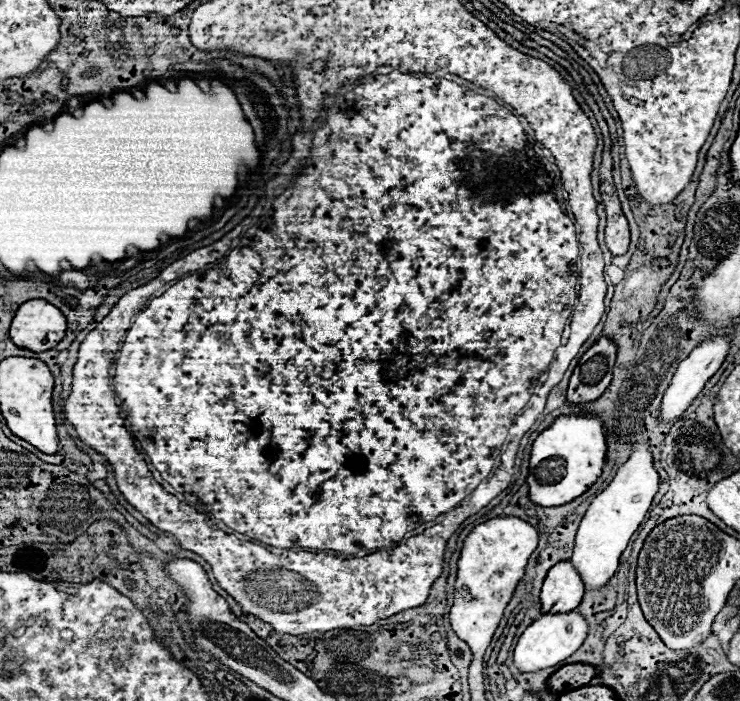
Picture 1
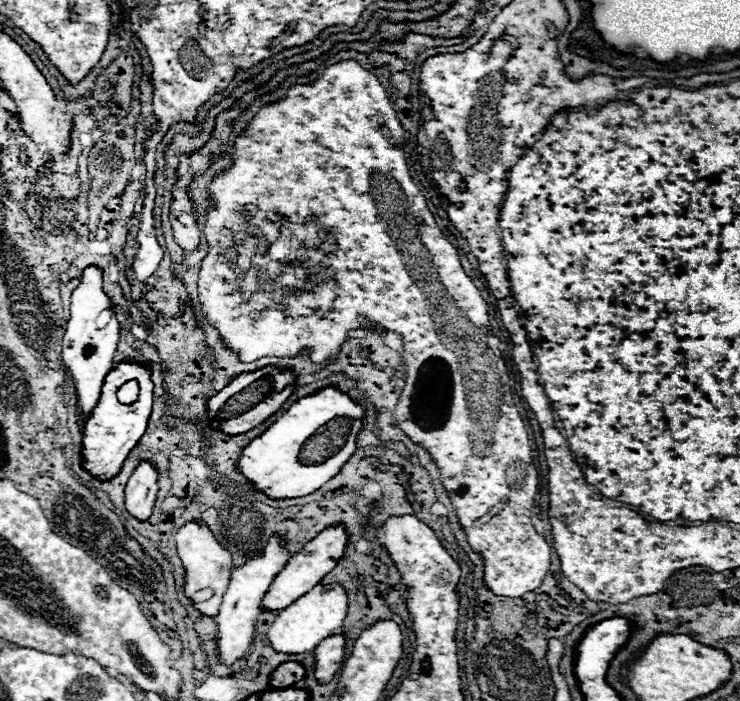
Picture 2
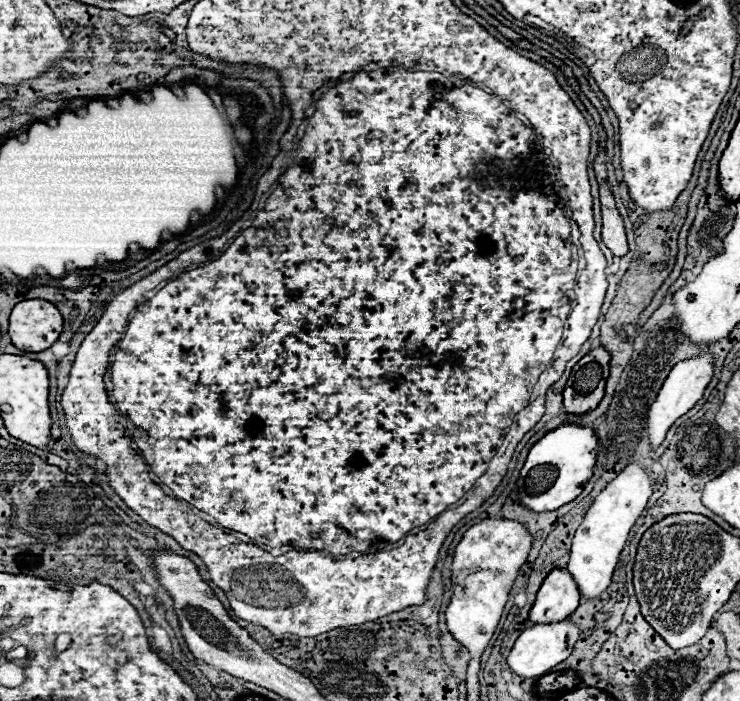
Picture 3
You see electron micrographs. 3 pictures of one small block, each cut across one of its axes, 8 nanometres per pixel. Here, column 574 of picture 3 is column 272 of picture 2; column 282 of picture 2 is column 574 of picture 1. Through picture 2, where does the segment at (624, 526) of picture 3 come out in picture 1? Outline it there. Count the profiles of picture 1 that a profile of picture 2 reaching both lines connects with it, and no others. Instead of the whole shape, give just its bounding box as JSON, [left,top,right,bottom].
[570,444,660,588]

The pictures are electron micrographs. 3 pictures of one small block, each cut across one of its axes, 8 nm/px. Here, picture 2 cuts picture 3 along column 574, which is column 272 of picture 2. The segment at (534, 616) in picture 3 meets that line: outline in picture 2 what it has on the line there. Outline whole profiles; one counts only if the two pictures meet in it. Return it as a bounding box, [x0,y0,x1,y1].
[264,524,348,610]

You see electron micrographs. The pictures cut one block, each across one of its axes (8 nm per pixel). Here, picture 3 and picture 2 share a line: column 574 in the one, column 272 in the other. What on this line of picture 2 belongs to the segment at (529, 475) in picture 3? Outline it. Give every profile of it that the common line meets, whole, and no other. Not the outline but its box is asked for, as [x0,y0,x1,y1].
[240,386,366,498]

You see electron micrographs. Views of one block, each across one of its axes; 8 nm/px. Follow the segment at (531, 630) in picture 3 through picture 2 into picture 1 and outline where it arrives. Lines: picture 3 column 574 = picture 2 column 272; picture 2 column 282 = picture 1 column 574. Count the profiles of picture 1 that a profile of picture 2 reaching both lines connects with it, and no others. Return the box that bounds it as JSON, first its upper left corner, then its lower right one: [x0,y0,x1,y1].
[514,610,588,672]

